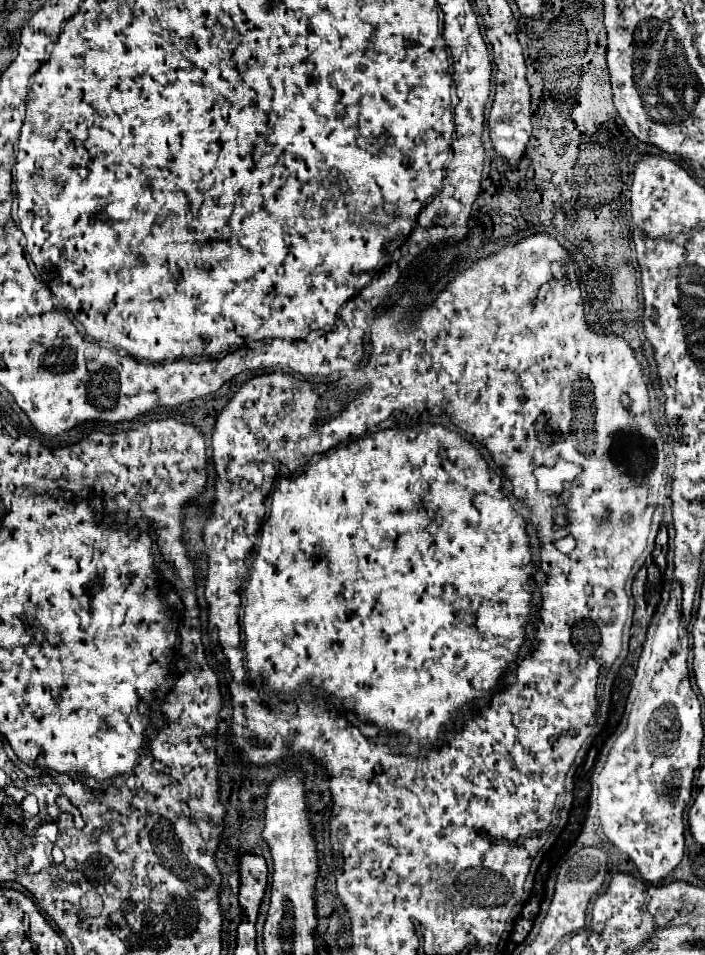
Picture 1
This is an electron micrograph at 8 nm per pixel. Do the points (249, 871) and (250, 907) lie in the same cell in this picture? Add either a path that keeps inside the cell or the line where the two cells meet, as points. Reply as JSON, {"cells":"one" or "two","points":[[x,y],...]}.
{"cells":"one","points":[[250,889]]}

